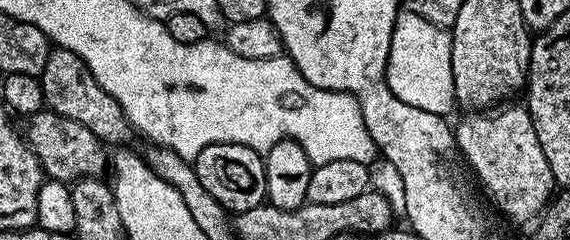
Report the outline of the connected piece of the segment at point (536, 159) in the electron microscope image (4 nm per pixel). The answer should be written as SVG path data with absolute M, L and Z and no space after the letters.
M505 105L501 114L496 112L480 112L475 116L464 116L460 127L455 127L456 145L459 153L472 165L474 173L480 177L482 185L488 189L496 206L512 222L531 223L537 216L543 215L547 205L554 197L554 179L550 172L550 164L546 164L546 155L542 153L542 144L538 144L538 132L534 132L532 118L523 105Z

